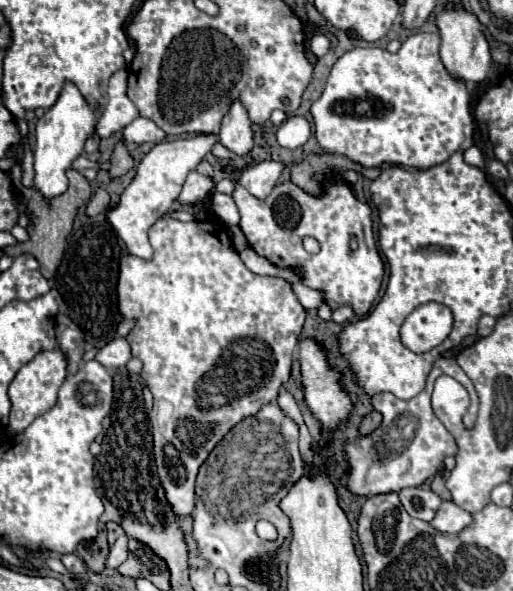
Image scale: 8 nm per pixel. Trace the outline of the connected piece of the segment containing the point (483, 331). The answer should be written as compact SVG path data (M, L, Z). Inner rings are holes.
M490 315L480 317L480 321L478 321L478 337L490 335L492 329L494 329L494 325L496 325L496 319L494 317L490 317Z

